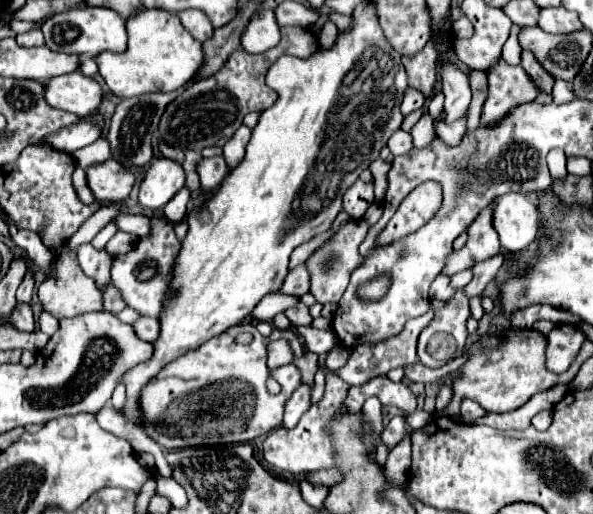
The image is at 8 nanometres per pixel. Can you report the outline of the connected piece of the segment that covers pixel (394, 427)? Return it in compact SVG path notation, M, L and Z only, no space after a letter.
M395 416L393 422L389 422L389 424L385 426L385 430L383 430L383 434L381 434L381 440L383 440L389 448L393 448L395 444L401 442L403 434L405 434L405 416Z

